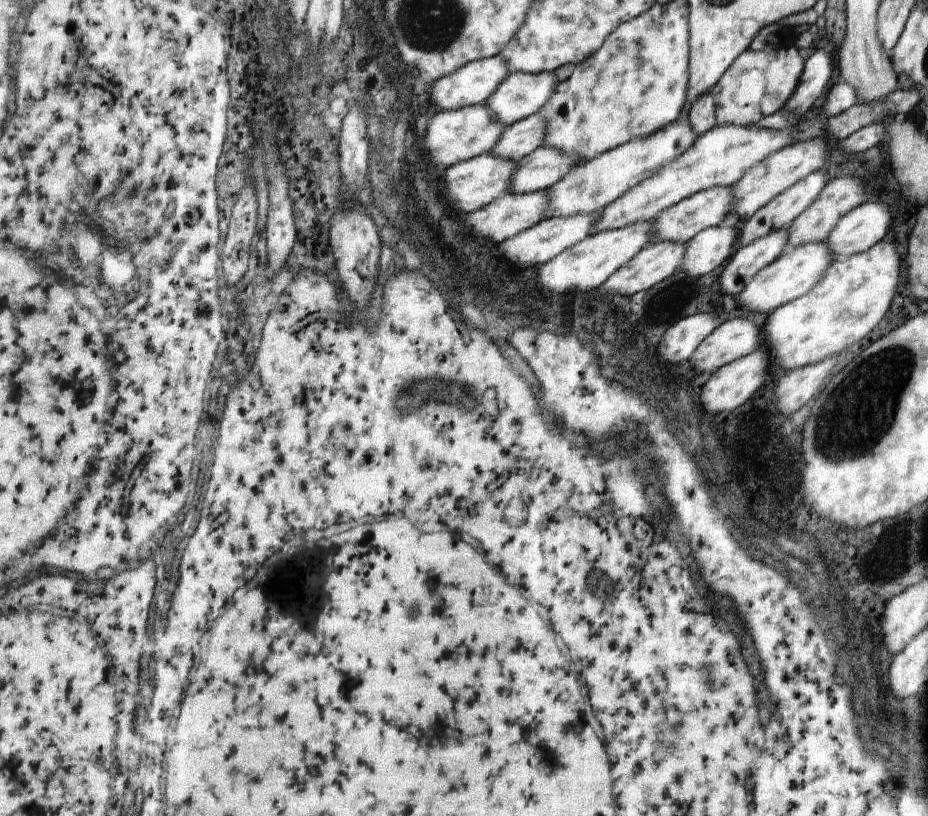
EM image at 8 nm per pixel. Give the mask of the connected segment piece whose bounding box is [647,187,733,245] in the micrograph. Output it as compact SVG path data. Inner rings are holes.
M712 187L690 195L651 220L651 235L647 244L655 245L662 241L670 241L684 245L701 230L726 222L726 216L731 214L732 203L732 193L729 187Z

